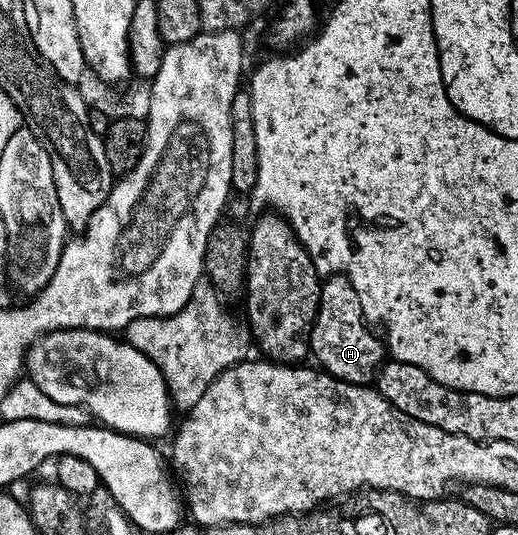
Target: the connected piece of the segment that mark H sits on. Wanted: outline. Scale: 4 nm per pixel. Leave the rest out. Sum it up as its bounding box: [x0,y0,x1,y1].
[309,276,385,385]

